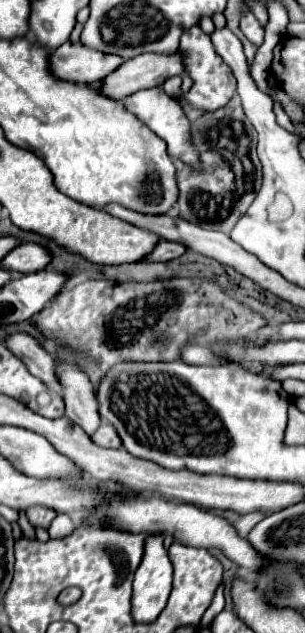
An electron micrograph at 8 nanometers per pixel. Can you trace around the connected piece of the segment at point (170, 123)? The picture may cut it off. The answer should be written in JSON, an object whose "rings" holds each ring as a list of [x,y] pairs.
{"rings":[[[160,86],[158,88],[148,88],[148,90],[138,90],[126,98],[126,108],[136,114],[146,126],[150,126],[152,132],[156,132],[166,144],[168,144],[168,154],[180,162],[188,164],[198,164],[198,152],[194,150],[190,142],[190,122],[180,106],[180,102],[172,96],[168,96]]]}

